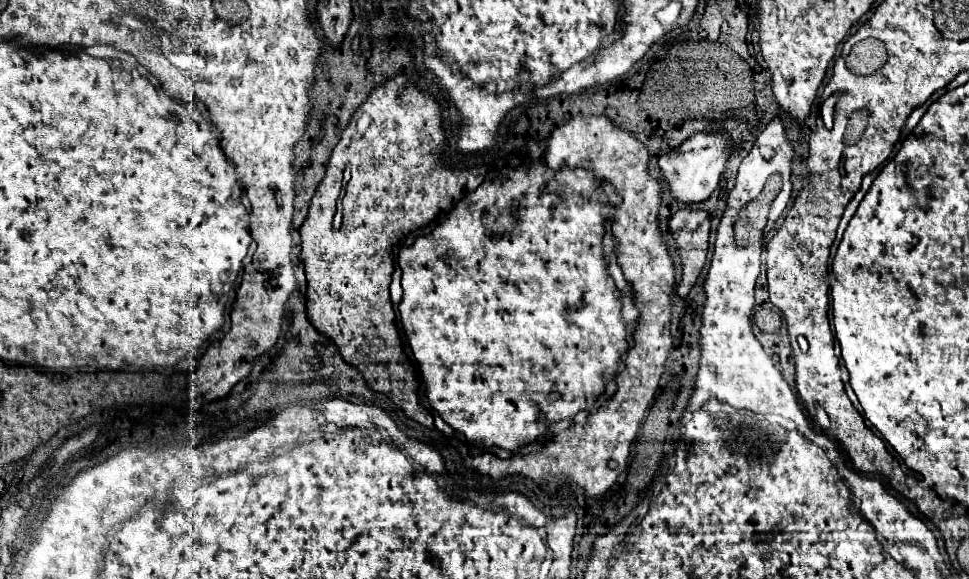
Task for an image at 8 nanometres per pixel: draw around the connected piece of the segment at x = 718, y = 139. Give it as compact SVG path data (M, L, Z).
M695 133L689 139L685 139L679 147L659 157L659 167L663 171L665 181L671 187L673 197L683 203L699 203L709 199L709 195L717 189L721 175L725 173L731 149L733 143L727 133Z

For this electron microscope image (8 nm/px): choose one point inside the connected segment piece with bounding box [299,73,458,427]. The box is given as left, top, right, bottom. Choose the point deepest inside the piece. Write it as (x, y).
(393, 144)

